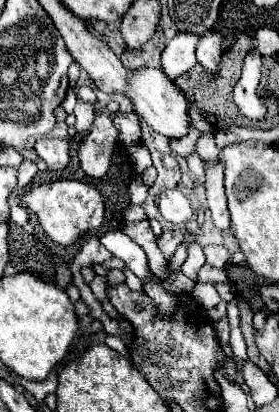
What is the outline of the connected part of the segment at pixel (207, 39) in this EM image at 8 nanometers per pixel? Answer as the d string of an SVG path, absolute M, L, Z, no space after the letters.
M216 32L204 34L198 40L198 46L196 46L196 58L198 58L198 62L204 68L208 68L208 70L214 72L218 68L220 56L222 56L222 36L216 34Z

